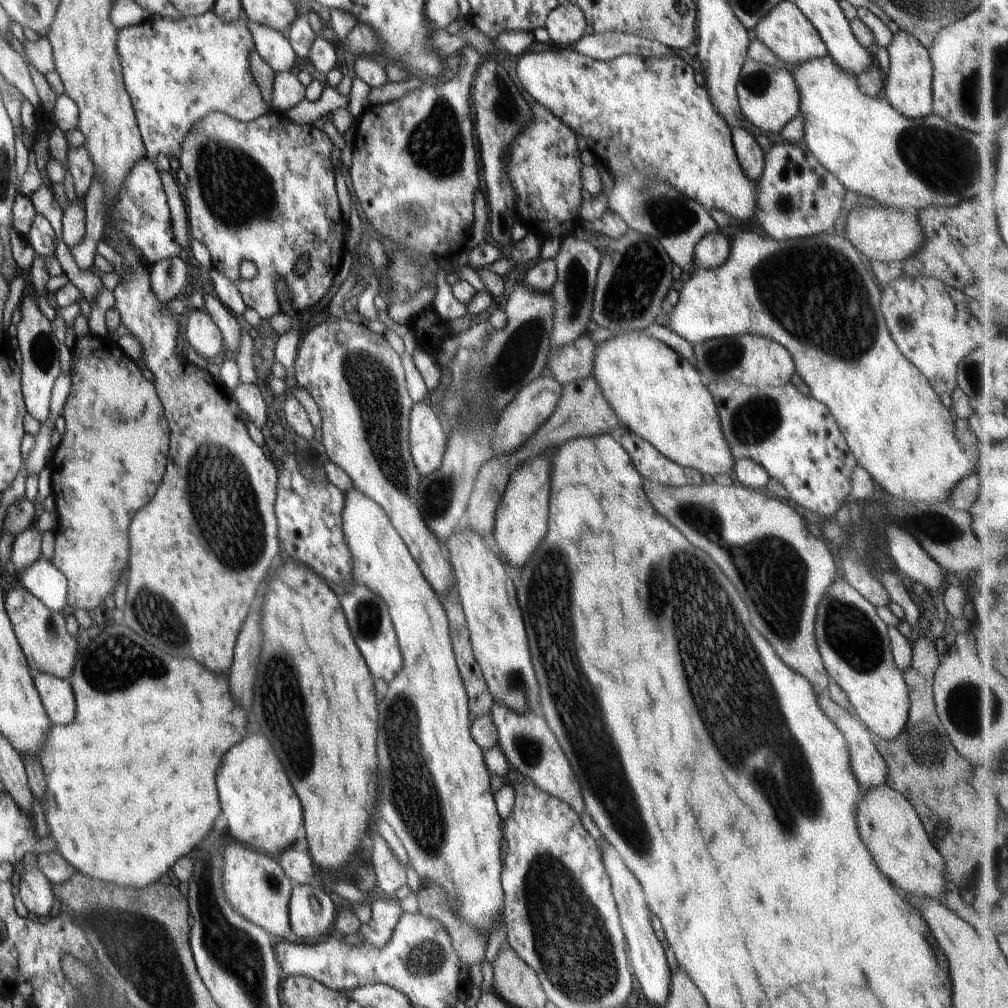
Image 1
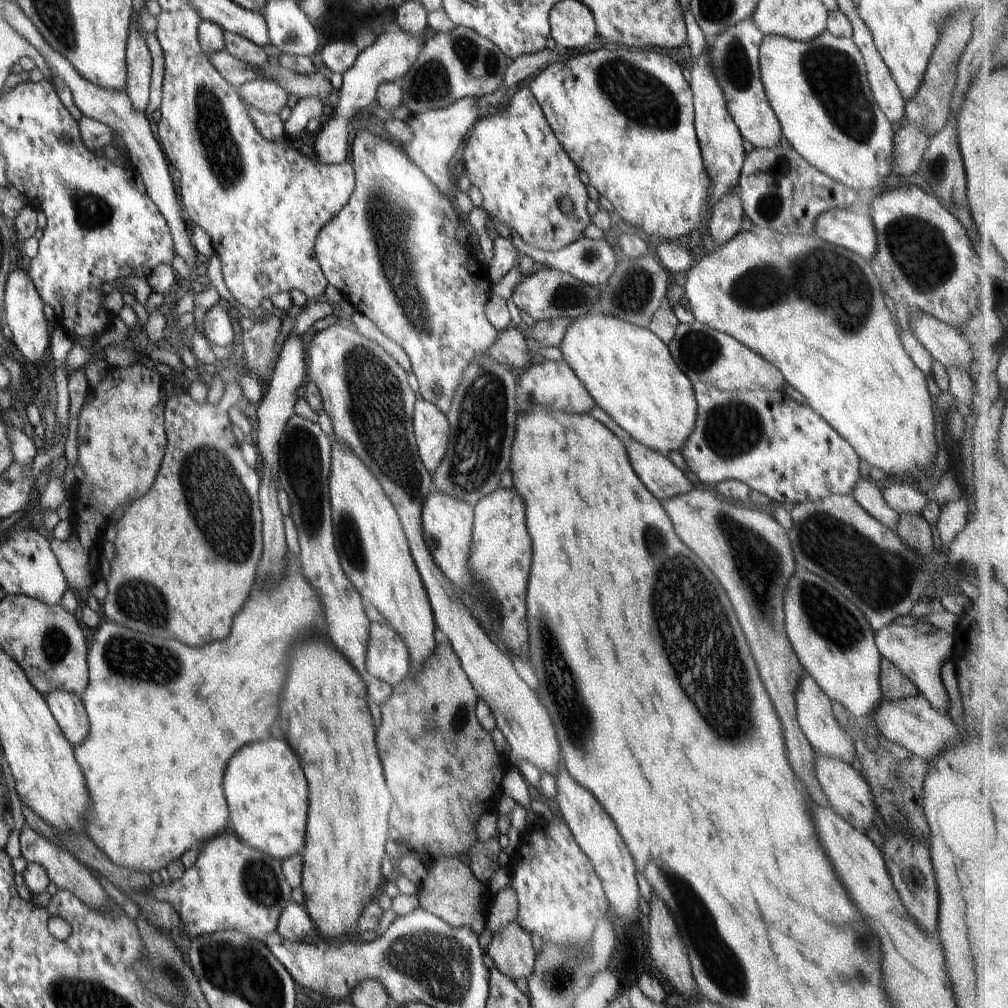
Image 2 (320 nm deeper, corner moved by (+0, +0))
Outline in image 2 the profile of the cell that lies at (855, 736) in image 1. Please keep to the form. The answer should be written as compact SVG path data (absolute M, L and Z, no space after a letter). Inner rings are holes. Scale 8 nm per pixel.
M806 671L801 674L795 690L795 705L798 724L814 750L824 756L831 756L843 760L846 764L852 764L856 752L851 731L844 722L834 718L831 698L826 696L826 693Z

